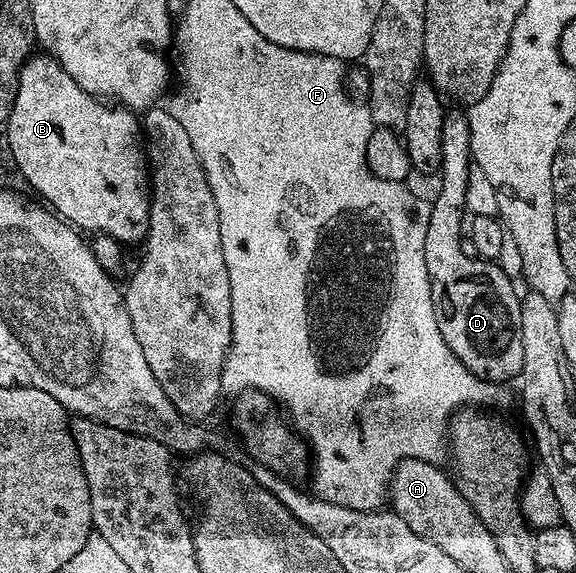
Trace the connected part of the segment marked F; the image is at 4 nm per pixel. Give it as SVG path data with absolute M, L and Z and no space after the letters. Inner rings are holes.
M270 41L268 45L263 45L263 57L259 57L259 113L255 113L255 125L251 125L251 121L243 121L243 117L247 117L247 113L243 113L243 109L247 109L247 105L251 105L251 97L247 97L247 93L251 93L251 65L247 65L247 61L243 61L243 69L239 69L239 77L243 77L243 89L239 89L239 93L243 93L243 97L239 97L239 125L211 125L211 129L227 129L227 133L215 133L215 137L223 137L223 141L219 141L219 145L215 145L215 141L207 141L207 145L199 145L197 155L201 167L207 176L209 187L213 191L213 199L217 203L217 219L221 227L221 251L225 255L225 271L229 271L229 295L231 296L231 322L233 323L233 331L231 332L231 351L227 355L227 363L223 367L223 388L231 395L238 395L248 391L258 391L267 393L276 402L283 401L282 408L295 416L295 421L301 428L307 432L306 440L309 442L310 452L315 457L315 489L314 492L322 497L324 501L331 501L335 505L344 505L350 509L379 509L384 504L385 498L389 493L391 484L391 474L398 467L400 461L405 461L409 457L423 457L423 444L428 441L429 444L435 445L439 441L439 436L444 436L445 430L448 428L449 422L460 409L464 407L487 407L483 405L499 405L503 401L504 386L499 383L490 381L482 381L477 375L470 373L465 367L465 363L461 363L461 359L457 359L457 355L453 355L453 351L449 351L449 343L445 343L445 339L441 339L441 327L437 327L437 315L433 307L433 295L431 294L431 280L429 279L429 271L425 267L425 231L429 231L429 215L431 214L430 204L425 200L422 201L415 193L410 193L408 187L401 181L386 181L380 177L374 177L370 169L367 168L367 144L369 143L369 135L376 129L376 124L371 120L371 111L366 104L363 105L359 101L354 101L347 94L347 89L343 86L343 80L347 77L348 66L324 53L310 53L309 51L301 51L300 49L286 49L277 43Z

